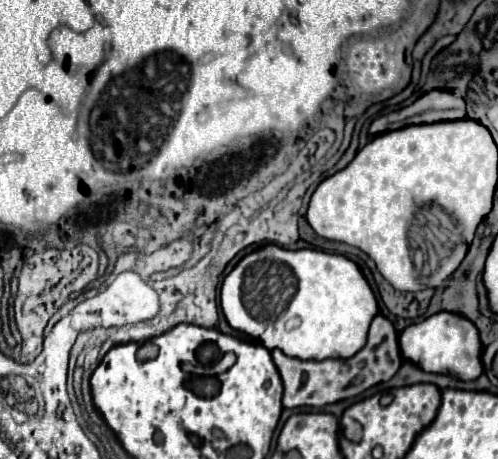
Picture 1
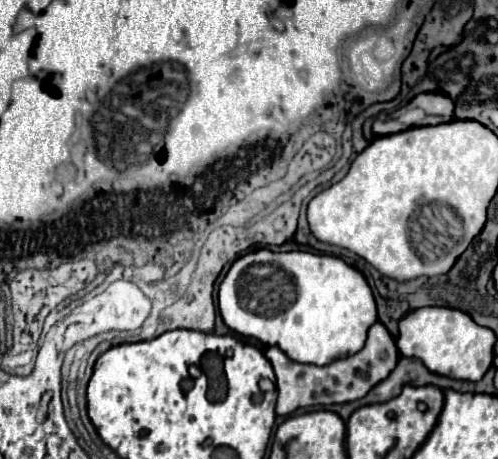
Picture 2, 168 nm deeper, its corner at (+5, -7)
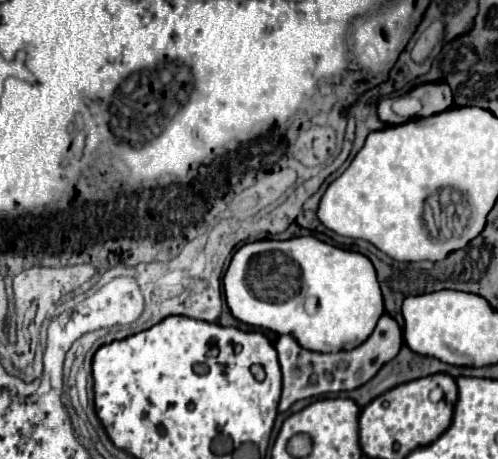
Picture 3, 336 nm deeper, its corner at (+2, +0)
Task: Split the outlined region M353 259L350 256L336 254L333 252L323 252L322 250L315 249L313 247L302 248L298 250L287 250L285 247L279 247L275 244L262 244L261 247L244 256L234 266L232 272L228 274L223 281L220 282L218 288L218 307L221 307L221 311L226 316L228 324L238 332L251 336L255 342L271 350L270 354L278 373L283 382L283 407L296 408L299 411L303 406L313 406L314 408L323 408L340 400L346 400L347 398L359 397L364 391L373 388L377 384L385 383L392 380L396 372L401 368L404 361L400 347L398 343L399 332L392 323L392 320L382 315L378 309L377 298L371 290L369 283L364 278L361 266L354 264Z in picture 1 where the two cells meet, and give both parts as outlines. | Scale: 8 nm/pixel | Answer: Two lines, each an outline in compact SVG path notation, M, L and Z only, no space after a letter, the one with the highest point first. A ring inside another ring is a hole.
M262 244L261 247L244 256L244 258L234 266L232 272L220 282L220 287L218 288L218 298L220 300L218 307L221 307L221 311L224 316L226 316L228 324L234 330L251 336L255 342L261 344L261 346L264 346L267 350L277 349L286 354L286 356L300 360L322 361L327 359L346 360L347 358L352 358L354 354L357 354L357 352L362 350L364 345L366 345L370 323L372 323L372 319L375 318L380 311L378 309L377 298L375 298L372 292L373 290L370 289L369 283L366 278L364 278L360 264L356 266L350 259L354 260L354 258L347 255L323 252L313 247L293 251L275 244Z
M379 312L370 323L366 345L352 358L322 361L300 360L286 356L280 350L271 350L272 360L283 382L283 407L296 408L299 411L303 406L323 408L340 400L359 397L373 386L392 380L404 361L398 338L399 332L392 320Z

